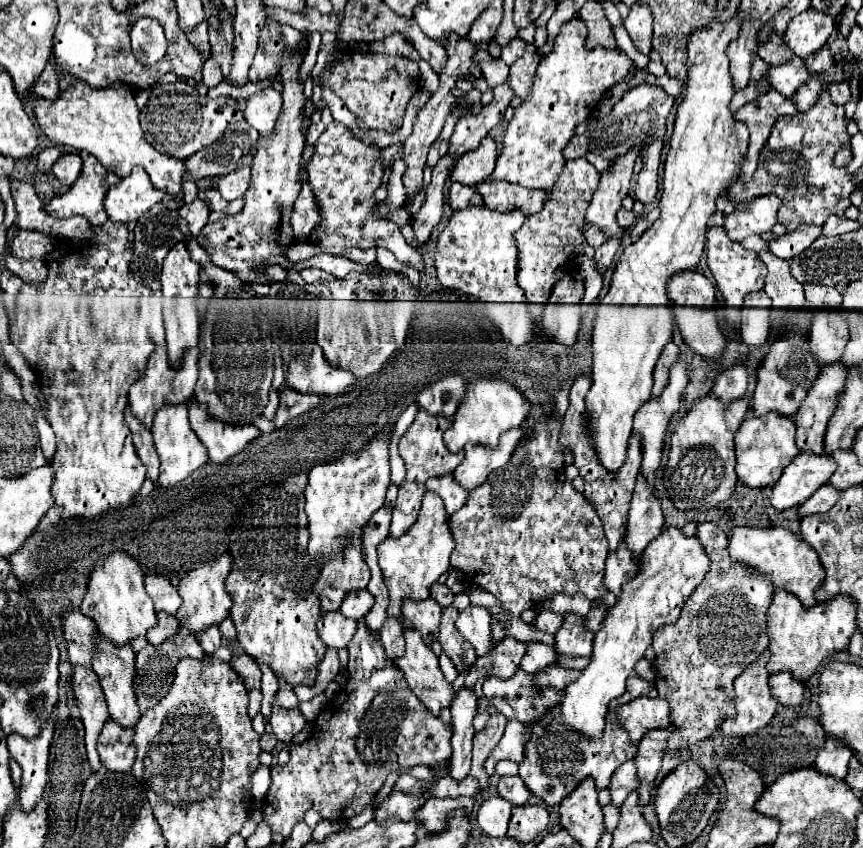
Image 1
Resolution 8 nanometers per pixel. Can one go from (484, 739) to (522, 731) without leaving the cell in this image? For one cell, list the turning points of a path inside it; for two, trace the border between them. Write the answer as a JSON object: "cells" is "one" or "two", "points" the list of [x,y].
{"cells":"two","points":[[489,777],[486,774],[484,762],[502,739],[509,721]]}

